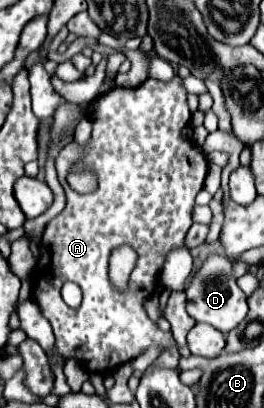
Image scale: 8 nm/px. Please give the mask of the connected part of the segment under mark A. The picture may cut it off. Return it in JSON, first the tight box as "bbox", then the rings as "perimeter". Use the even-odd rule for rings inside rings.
{"bbox":[33,75,207,373],"perimeter":[[[175,75],[171,81],[147,79],[143,85],[135,89],[115,87],[109,93],[101,95],[91,103],[93,109],[93,133],[87,143],[87,167],[97,175],[97,189],[81,195],[73,191],[67,183],[69,169],[85,159],[85,149],[77,143],[67,145],[57,157],[57,175],[59,183],[65,189],[67,205],[65,209],[47,223],[43,239],[41,239],[41,255],[37,261],[37,269],[41,271],[41,279],[37,281],[37,291],[33,299],[41,307],[41,313],[49,319],[55,333],[55,347],[63,359],[79,359],[91,373],[111,373],[121,363],[137,359],[151,345],[167,351],[175,345],[171,333],[161,331],[145,313],[143,301],[153,295],[157,287],[157,275],[163,269],[167,251],[175,247],[183,247],[183,239],[193,223],[191,211],[195,195],[203,189],[203,181],[207,175],[207,161],[203,151],[181,135],[181,129],[189,125],[191,111],[187,107],[187,91],[183,87],[183,79]],[[119,245],[131,245],[139,261],[135,271],[129,277],[129,289],[125,293],[117,293],[107,277],[109,255],[111,249]],[[65,281],[73,281],[83,291],[83,303],[77,309],[65,305],[59,295],[59,289]]]}

